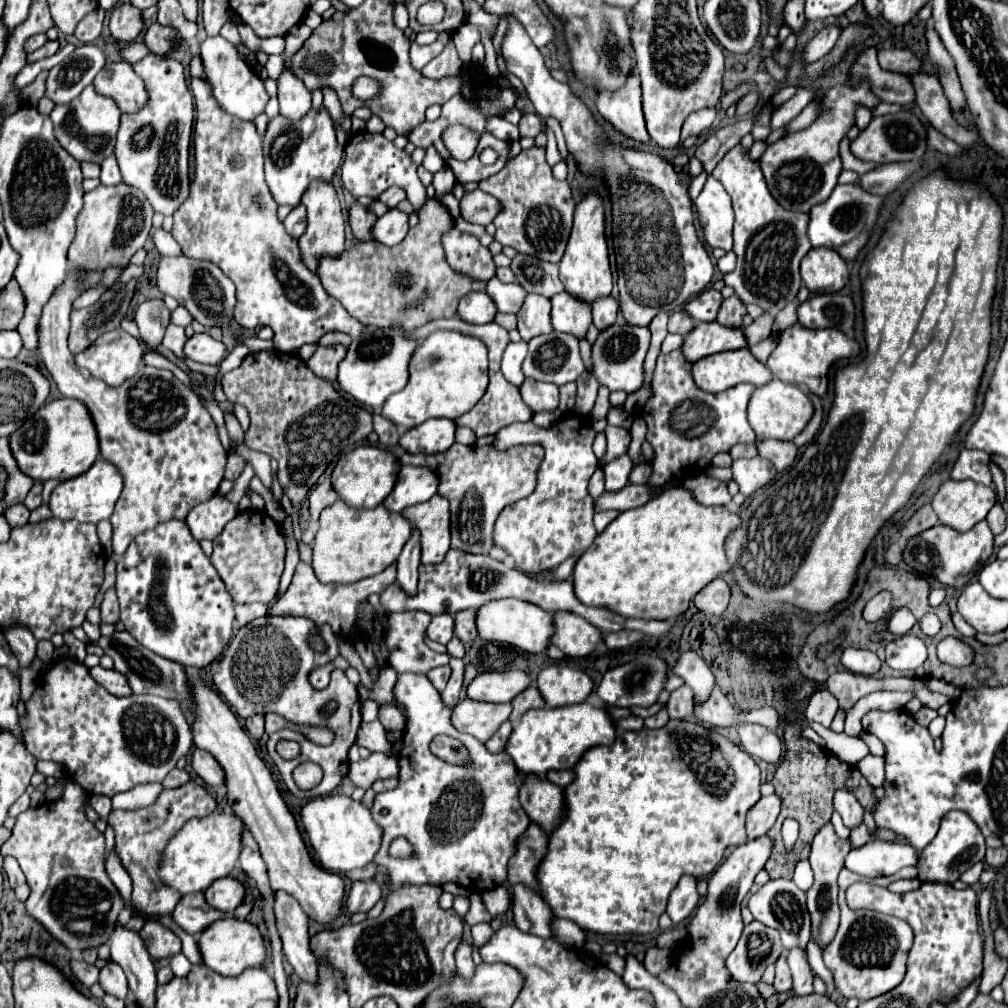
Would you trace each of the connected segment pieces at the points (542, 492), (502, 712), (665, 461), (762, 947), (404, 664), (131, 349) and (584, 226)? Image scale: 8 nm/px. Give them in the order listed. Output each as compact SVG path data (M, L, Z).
M567 413L563 415L563 431L559 427L533 429L535 433L543 433L545 447L545 459L537 471L537 487L529 497L507 505L495 523L495 545L505 547L507 553L515 557L515 567L527 575L557 569L567 557L581 555L597 537L593 527L595 509L587 483L599 469L599 459L593 453L597 433L589 417Z
M471 699L459 701L459 705L451 713L453 727L461 733L473 735L481 743L485 743L503 721L511 715L511 703L495 705L495 703L477 703Z
M681 349L657 357L651 381L653 397L643 409L647 441L653 443L653 477L649 485L655 487L699 475L717 453L727 453L737 443L755 443L755 433L747 423L747 403L755 385L741 383L721 393L705 393L695 385L691 367Z
M753 921L743 929L741 939L725 965L735 981L759 983L767 965L773 965L781 953L783 945L777 929Z
M409 611L409 613L391 613L389 615L389 629L385 633L385 641L391 651L389 665L397 673L409 673L409 671L411 673L429 673L431 669L449 663L449 655L431 651L423 641L423 633L429 627L429 621L431 621L431 615L425 611Z
M123 329L99 335L87 349L75 355L77 367L85 367L111 387L123 385L125 379L133 377L141 367L141 359L141 343Z
M589 193L575 209L573 231L565 249L565 255L559 263L559 277L565 285L565 291L583 303L591 305L599 297L611 295L613 277L609 269L609 253L605 241L605 221L603 221L603 201L597 193Z

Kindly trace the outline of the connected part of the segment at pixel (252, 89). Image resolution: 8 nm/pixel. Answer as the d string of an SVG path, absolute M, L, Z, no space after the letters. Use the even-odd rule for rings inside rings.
M221 35L215 37L207 37L201 43L201 57L203 57L203 65L205 65L205 77L209 79L211 87L213 87L213 95L217 97L219 105L231 113L237 115L245 121L253 121L259 113L263 113L269 95L263 87L263 81L259 79L259 75L239 57L239 51L233 43L229 43L227 39L223 39Z

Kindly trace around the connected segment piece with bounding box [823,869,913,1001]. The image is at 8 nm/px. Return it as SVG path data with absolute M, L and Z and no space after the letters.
M843 869L839 875L839 907L841 925L833 941L823 949L823 961L833 973L835 989L843 997L857 997L859 1001L873 999L897 987L905 977L907 953L913 945L913 931L909 925L897 917L881 915L875 911L853 911L845 903L845 891L851 883L863 881L861 875Z

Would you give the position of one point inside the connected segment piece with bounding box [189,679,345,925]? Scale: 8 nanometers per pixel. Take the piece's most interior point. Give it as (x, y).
(251, 792)

